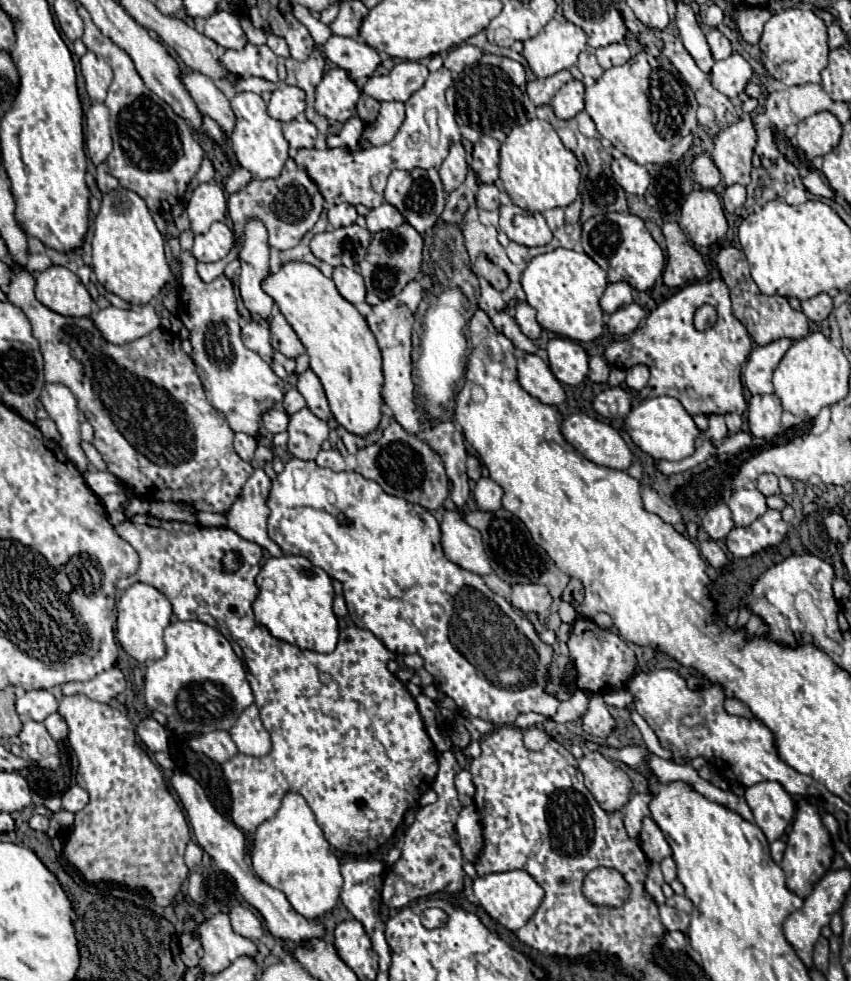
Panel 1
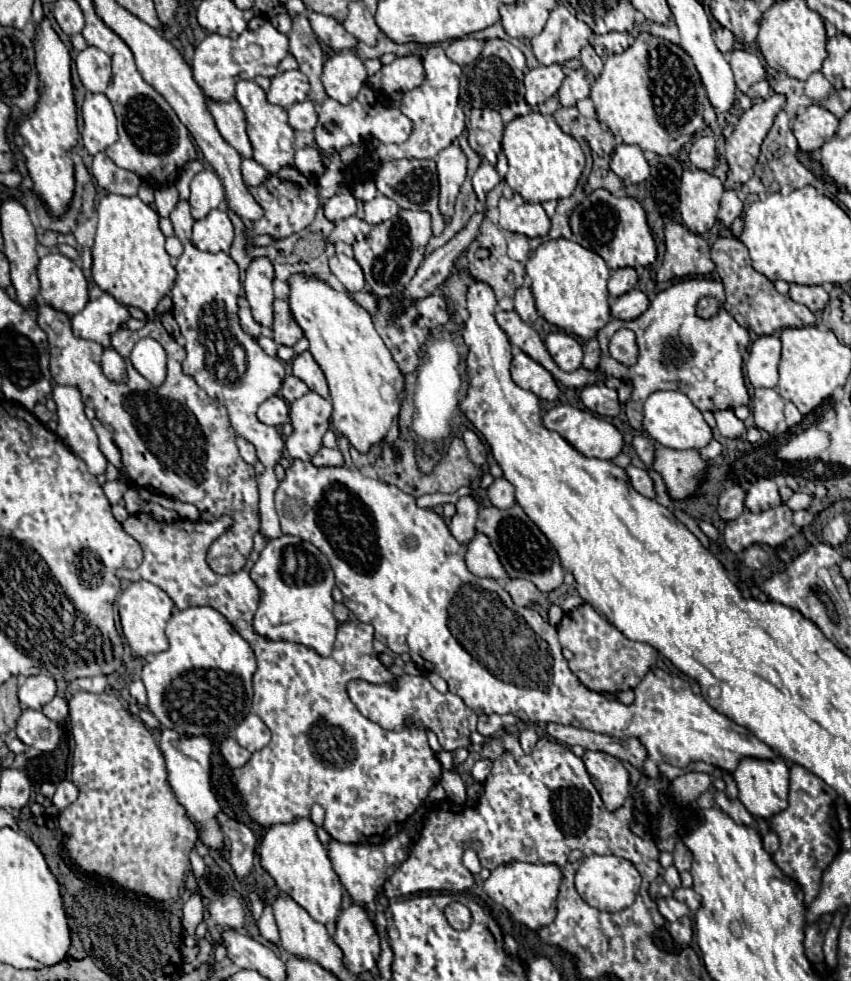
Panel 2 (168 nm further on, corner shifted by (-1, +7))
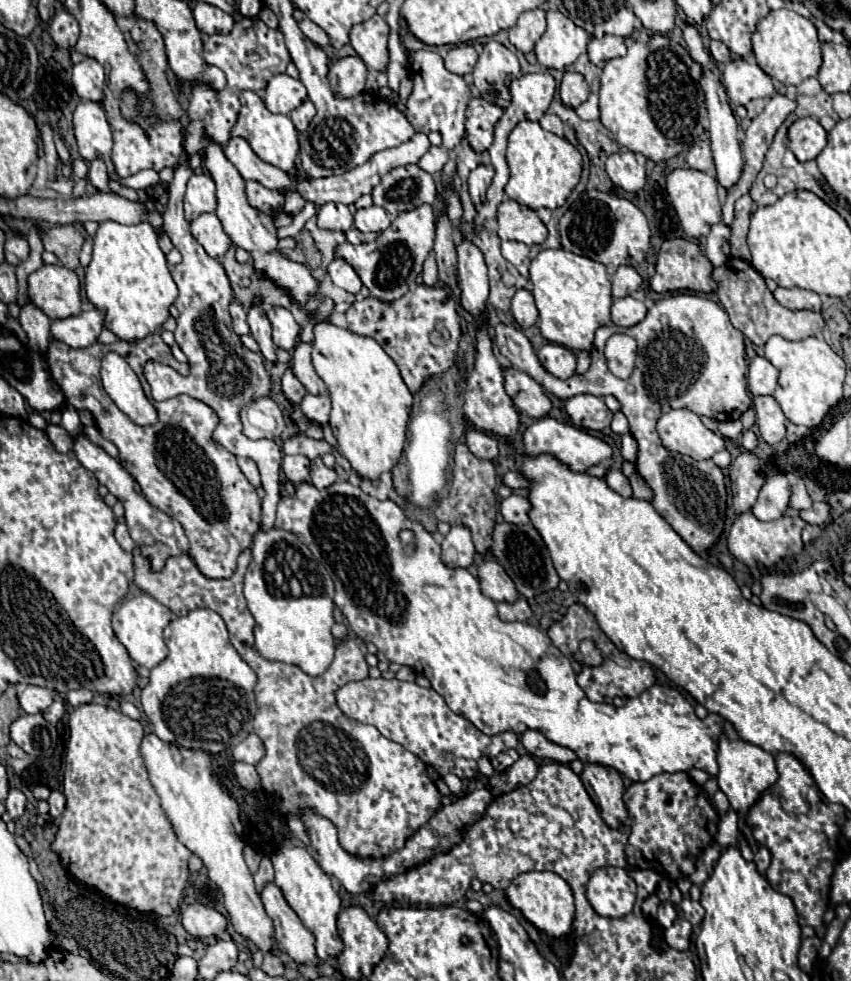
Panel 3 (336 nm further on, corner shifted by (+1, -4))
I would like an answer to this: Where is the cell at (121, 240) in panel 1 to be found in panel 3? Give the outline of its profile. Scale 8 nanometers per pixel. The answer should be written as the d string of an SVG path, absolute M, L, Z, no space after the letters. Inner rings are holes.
M147 221L137 225L99 223L91 263L85 269L85 293L95 307L105 311L103 325L119 339L143 339L167 321L169 307L177 299L177 285L171 279L165 253L157 245L157 233Z

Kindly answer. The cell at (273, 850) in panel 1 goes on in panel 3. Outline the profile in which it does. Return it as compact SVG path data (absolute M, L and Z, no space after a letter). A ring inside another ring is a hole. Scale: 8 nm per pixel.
M277 849L271 855L273 867L275 867L275 885L283 891L285 901L291 905L291 909L299 915L303 925L315 935L315 947L321 961L325 961L327 955L339 955L343 949L343 941L337 931L337 913L341 907L339 895L333 889L331 879L323 873L323 869L317 865L317 861L311 857L307 849Z

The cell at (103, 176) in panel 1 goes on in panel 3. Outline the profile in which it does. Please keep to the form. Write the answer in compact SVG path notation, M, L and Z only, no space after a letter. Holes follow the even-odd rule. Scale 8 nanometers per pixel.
M95 159L95 161L89 163L87 179L95 189L101 189L101 193L113 193L111 187L109 187L109 175L107 175L105 163L101 159Z

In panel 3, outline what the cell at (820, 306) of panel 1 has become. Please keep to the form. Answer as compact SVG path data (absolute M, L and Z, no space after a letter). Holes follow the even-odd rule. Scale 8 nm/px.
M777 289L775 299L787 307L787 309L809 309L809 311L821 311L821 299L813 291L805 289Z

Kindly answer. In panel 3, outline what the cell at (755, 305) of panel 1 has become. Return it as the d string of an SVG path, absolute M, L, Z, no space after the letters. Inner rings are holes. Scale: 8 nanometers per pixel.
M729 257L729 261L725 261L721 267L713 269L713 279L719 285L717 295L719 295L721 305L727 311L733 327L739 329L757 347L763 347L767 343L767 339L773 337L773 335L781 335L789 341L801 341L801 339L807 339L807 337L817 337L817 335L821 335L821 331L825 327L825 321L823 321L821 313L791 311L791 309L781 307L775 301L773 293L767 289L765 279L745 259Z

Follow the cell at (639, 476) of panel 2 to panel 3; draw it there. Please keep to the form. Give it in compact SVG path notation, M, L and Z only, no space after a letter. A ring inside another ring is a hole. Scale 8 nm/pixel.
M611 469L611 471L605 475L605 481L607 481L607 485L609 485L613 491L617 491L621 497L631 497L629 479L627 479L621 471Z

